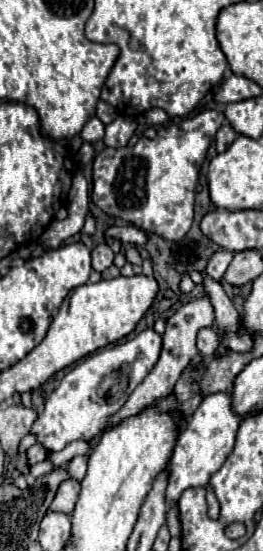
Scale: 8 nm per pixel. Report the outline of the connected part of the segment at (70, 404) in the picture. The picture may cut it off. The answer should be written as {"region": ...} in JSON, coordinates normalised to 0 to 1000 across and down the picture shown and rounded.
{"region":[[[551,597],[483,623],[414,626],[300,655],[240,684],[224,702],[179,721],[163,750],[125,768],[118,786],[141,793],[141,804],[163,808],[186,822],[209,822],[278,800],[354,797],[399,775],[414,753],[445,750],[475,735],[490,713],[506,713],[506,706],[589,666],[605,641],[612,612],[582,597]]]}

